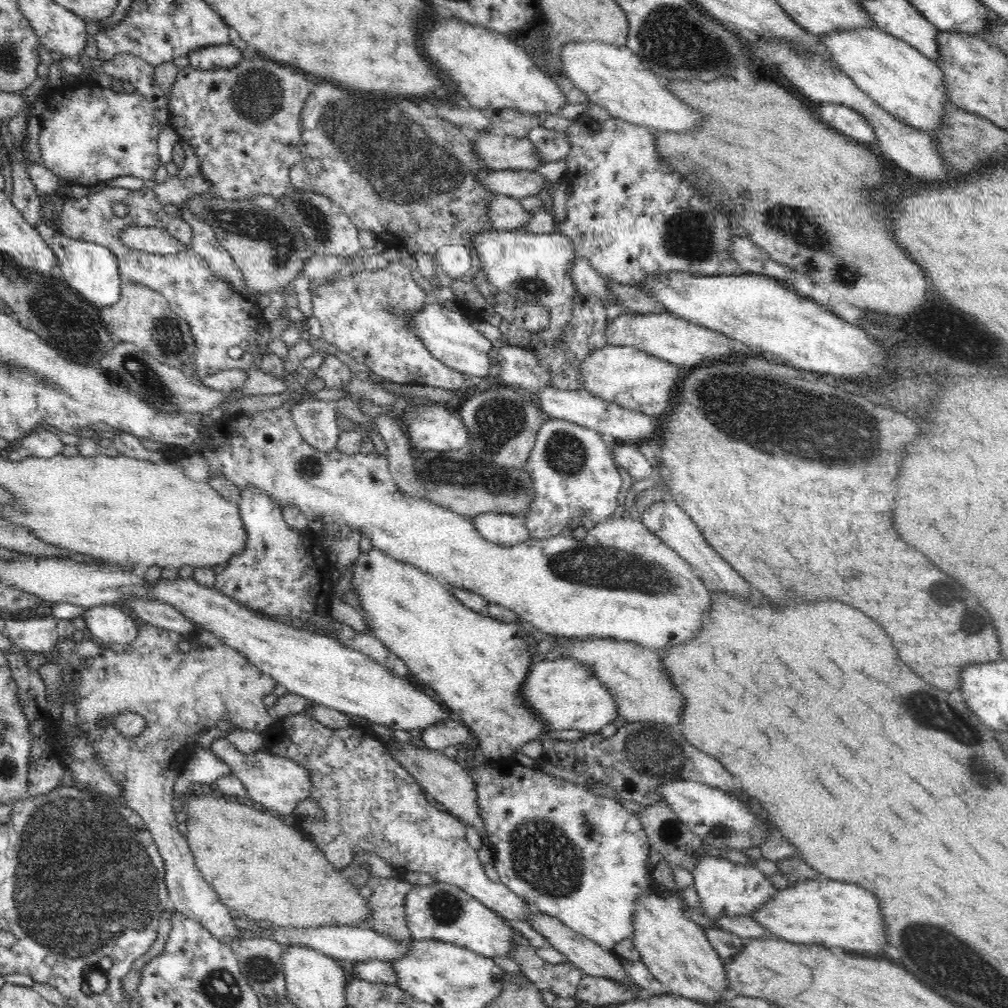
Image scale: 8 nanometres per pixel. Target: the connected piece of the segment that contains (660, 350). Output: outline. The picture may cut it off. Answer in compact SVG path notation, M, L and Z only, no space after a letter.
M620 314L606 325L606 341L609 346L634 347L640 352L655 356L664 362L676 364L690 371L704 360L718 360L734 354L733 340L706 329L699 324L667 314Z

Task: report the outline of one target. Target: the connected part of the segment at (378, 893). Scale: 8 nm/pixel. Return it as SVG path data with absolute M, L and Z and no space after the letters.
M371 878L367 884L373 891L369 898L370 918L366 927L382 936L408 942L412 940L405 915L406 896L414 886L406 879Z

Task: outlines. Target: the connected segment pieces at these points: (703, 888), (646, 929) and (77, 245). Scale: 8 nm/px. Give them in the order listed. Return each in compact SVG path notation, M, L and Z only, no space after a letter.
M708 855L702 858L702 862L691 873L703 909L701 914L716 921L723 916L750 916L762 903L778 894L778 889L756 867L731 862L723 857Z
M664 892L644 894L633 910L631 941L649 971L674 993L702 1003L717 1005L732 996L725 977L725 966L710 944L698 918L682 913L679 898Z
M60 232L53 236L50 247L55 252L57 264L62 270L61 280L75 292L82 294L88 302L92 302L98 308L113 306L119 302L122 294L120 267L116 255L110 249L92 242L68 238Z

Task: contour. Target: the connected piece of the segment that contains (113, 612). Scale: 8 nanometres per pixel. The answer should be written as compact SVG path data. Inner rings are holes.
M122 606L90 607L83 613L83 618L90 630L88 637L103 646L110 642L128 646L128 642L132 642L138 634L134 621L135 615L126 611Z

